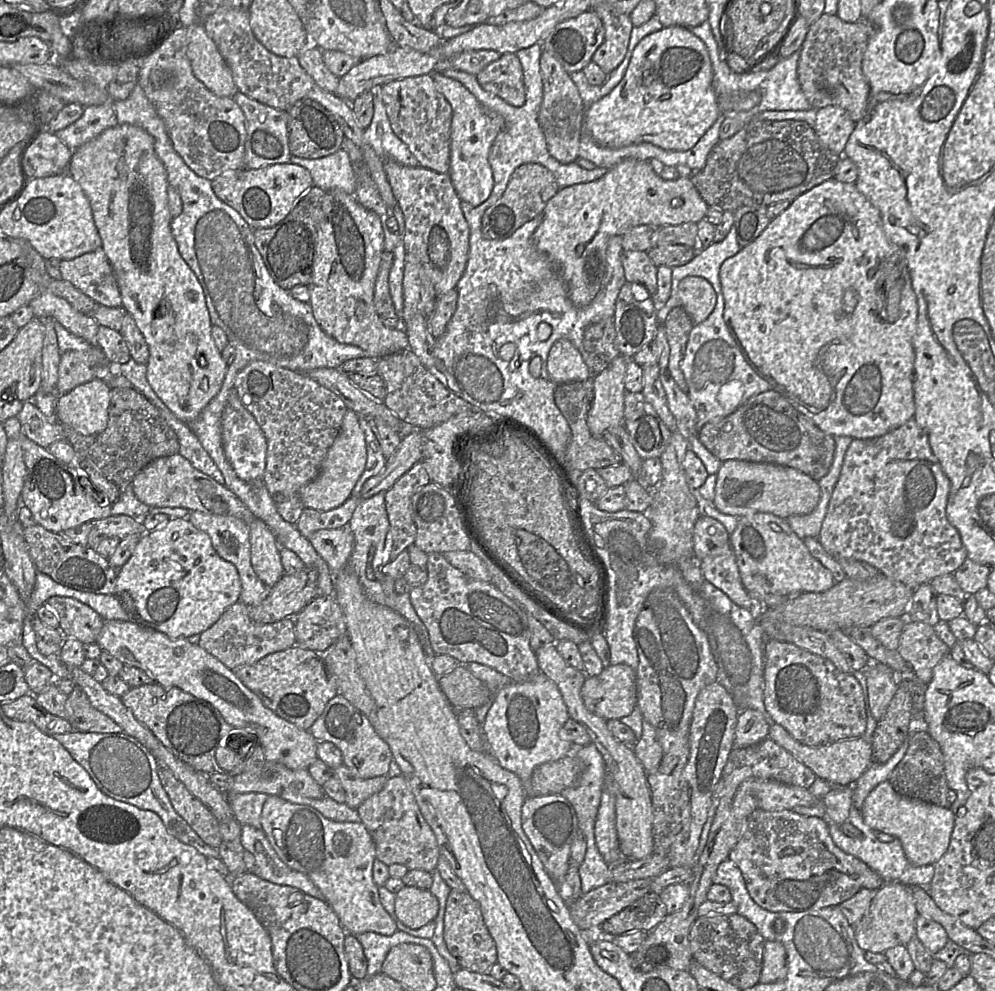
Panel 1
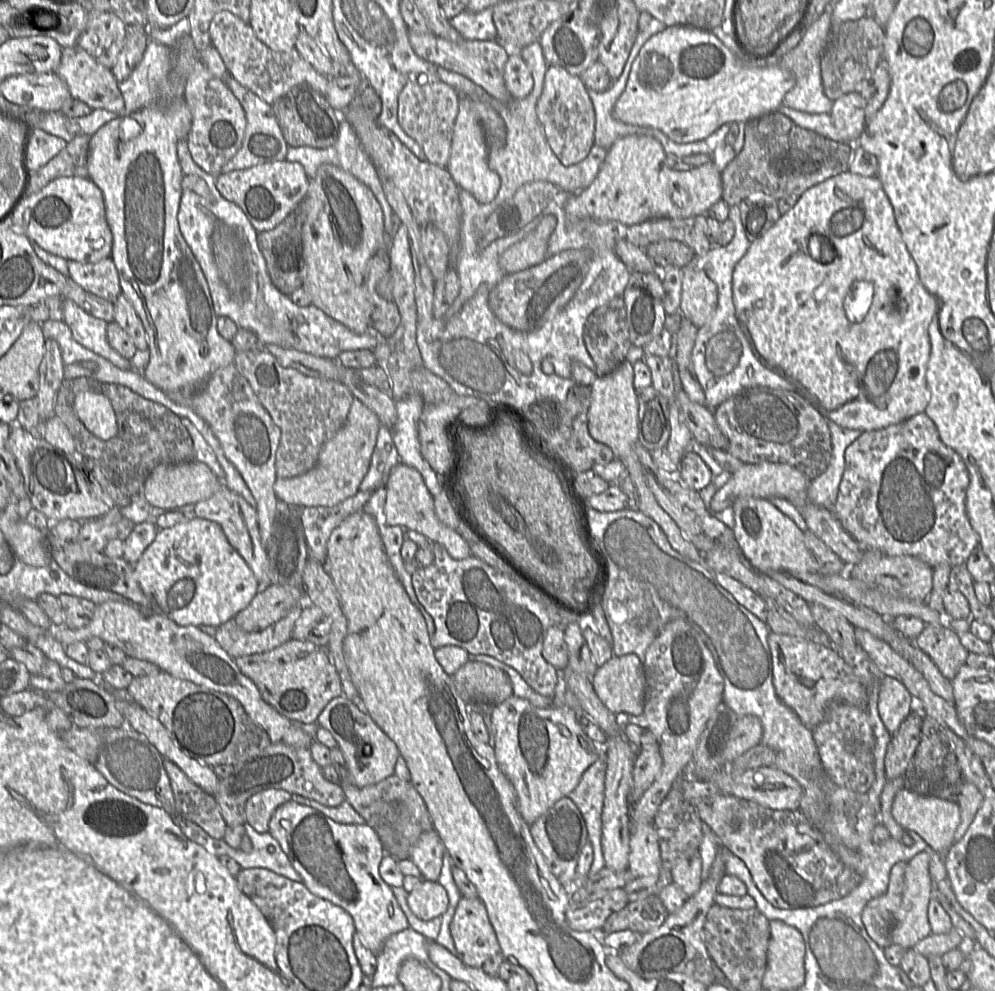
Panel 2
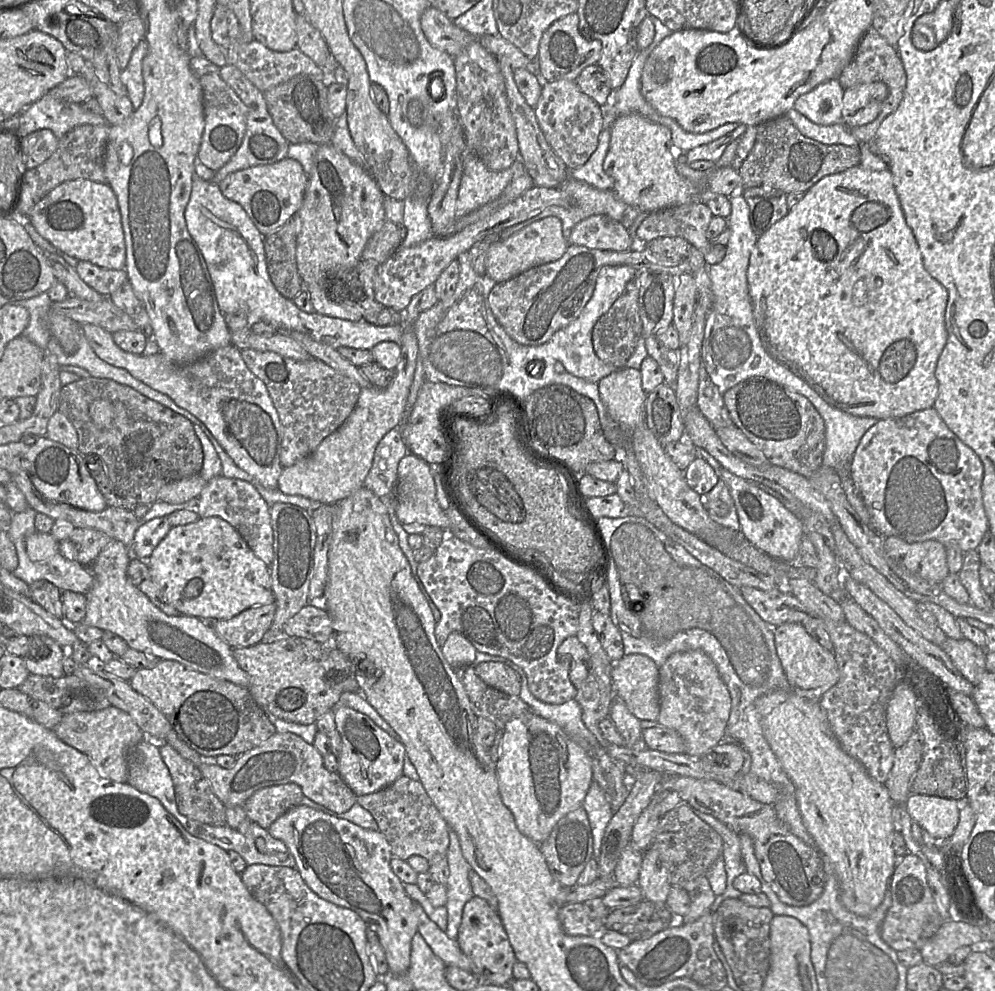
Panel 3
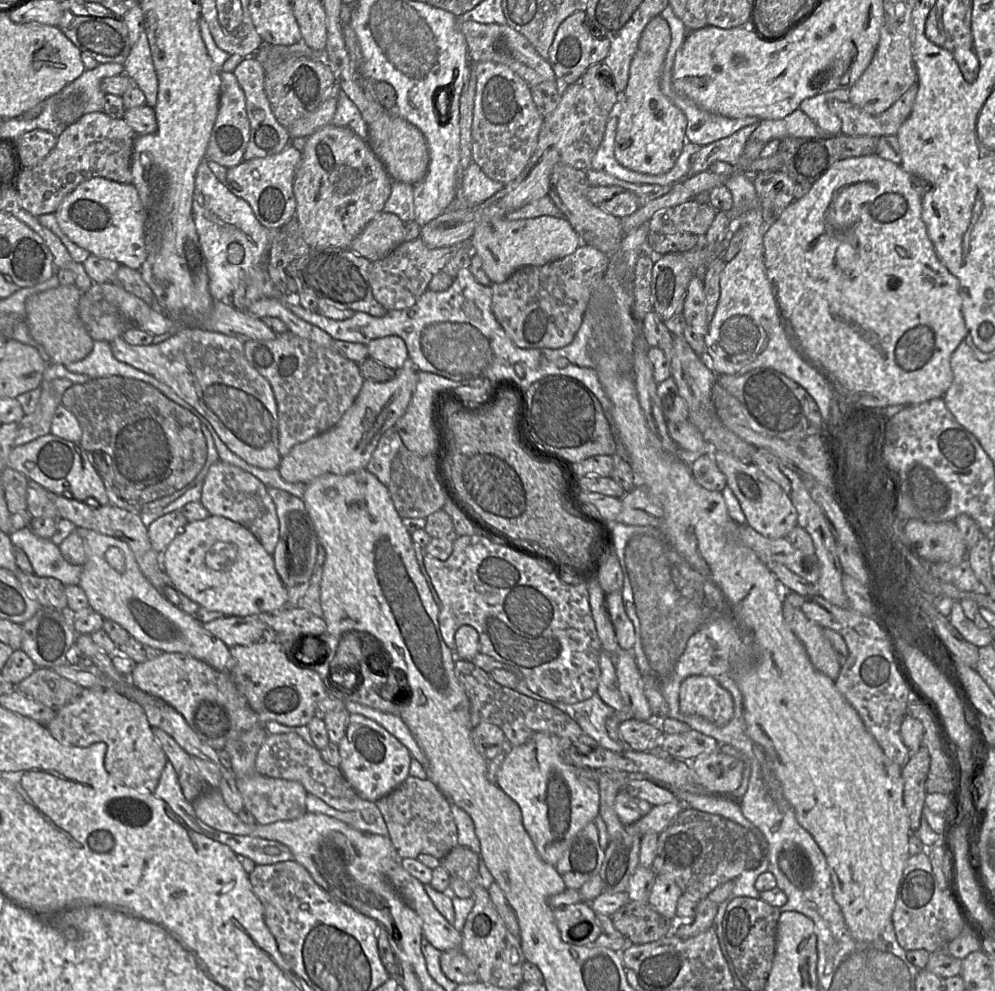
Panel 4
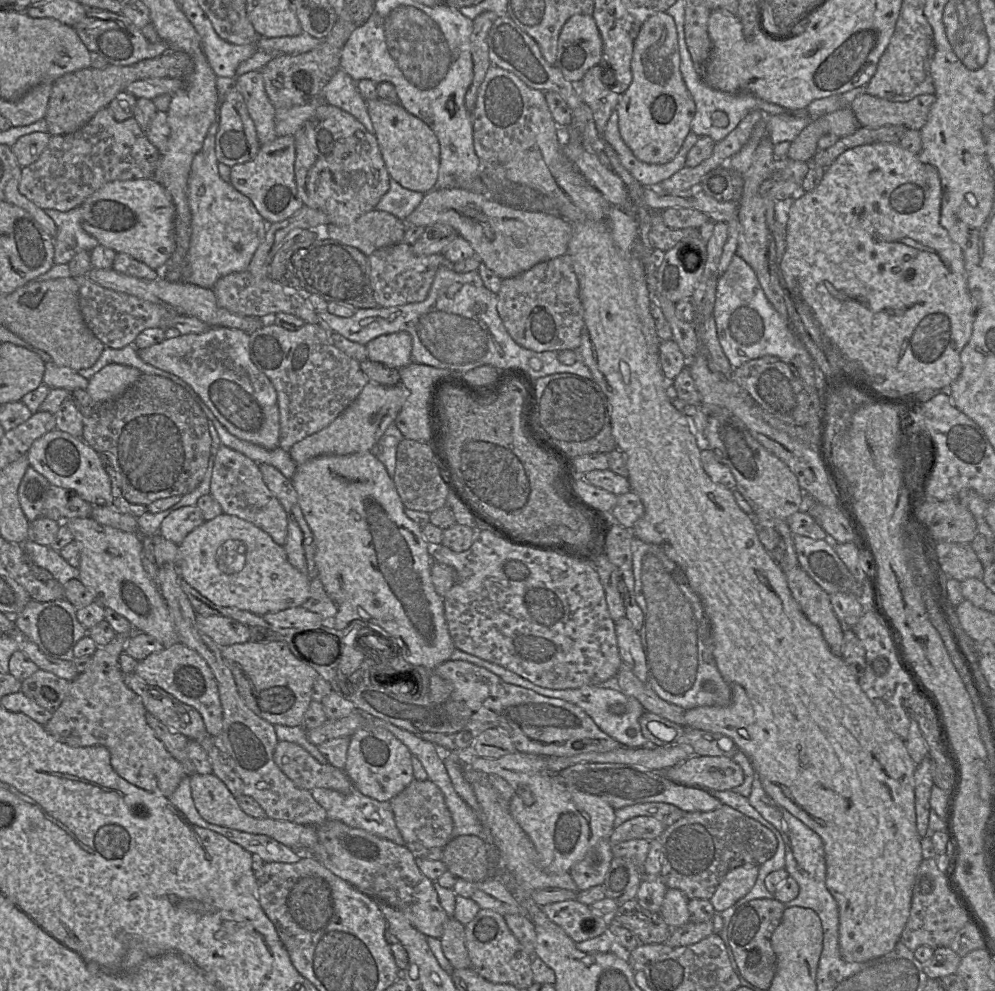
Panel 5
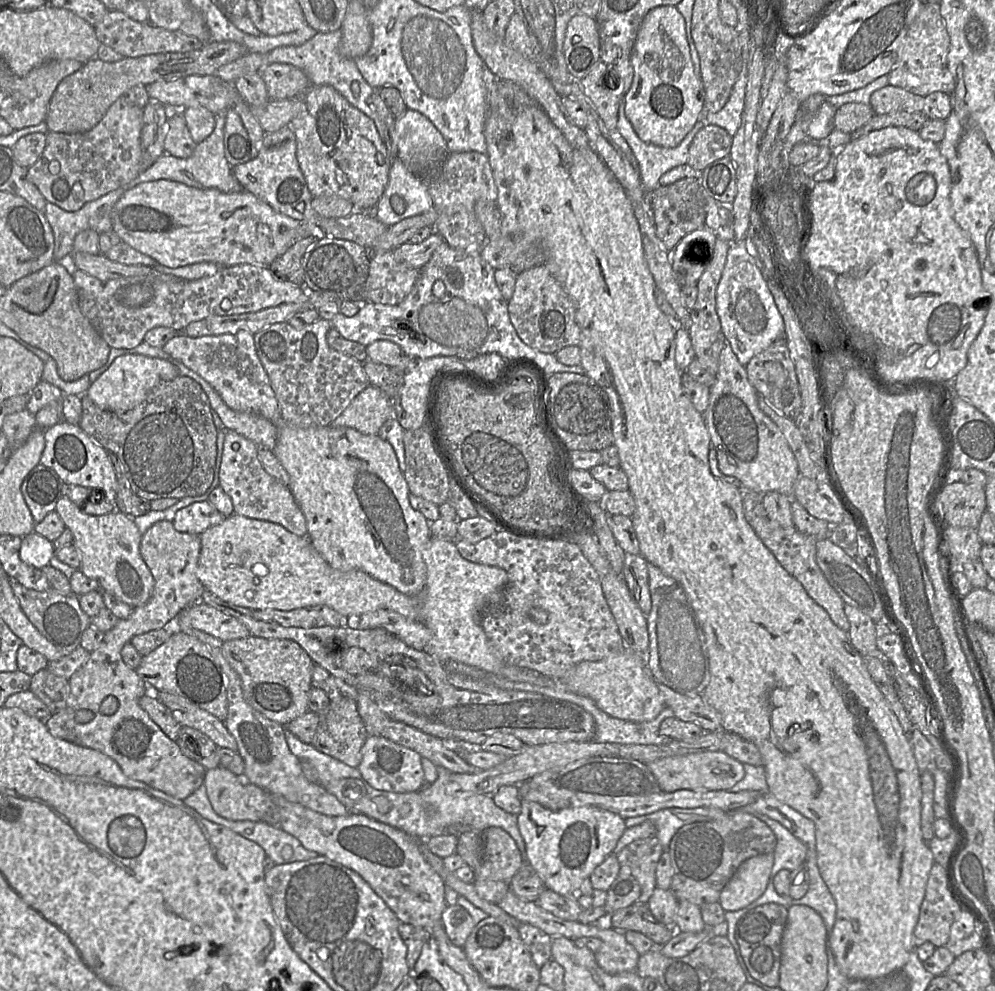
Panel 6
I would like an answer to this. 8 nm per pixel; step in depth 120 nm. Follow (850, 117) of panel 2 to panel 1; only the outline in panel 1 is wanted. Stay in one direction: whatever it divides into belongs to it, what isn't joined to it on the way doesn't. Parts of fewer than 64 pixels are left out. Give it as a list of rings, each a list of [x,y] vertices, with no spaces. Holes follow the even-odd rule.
[[[826,106],[817,110],[814,130],[823,144],[842,155],[855,124],[845,109]]]

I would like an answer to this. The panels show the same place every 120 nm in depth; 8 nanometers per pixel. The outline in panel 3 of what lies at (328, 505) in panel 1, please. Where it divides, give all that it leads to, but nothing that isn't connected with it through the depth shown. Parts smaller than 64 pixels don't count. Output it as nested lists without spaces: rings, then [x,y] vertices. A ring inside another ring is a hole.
[[[431,285],[413,296],[409,305],[399,312],[403,334],[401,354],[392,382],[384,388],[373,385],[361,388],[356,405],[344,423],[325,437],[309,456],[282,469],[277,482],[277,488],[282,493],[300,495],[315,504],[335,504],[363,487],[377,444],[389,430],[398,427],[405,420],[407,396],[418,359],[414,323],[422,311],[431,308],[438,301]]]

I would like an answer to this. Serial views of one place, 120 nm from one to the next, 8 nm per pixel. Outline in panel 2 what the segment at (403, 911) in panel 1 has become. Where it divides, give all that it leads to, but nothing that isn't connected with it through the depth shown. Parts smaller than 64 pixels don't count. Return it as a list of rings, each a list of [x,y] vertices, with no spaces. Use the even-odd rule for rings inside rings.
[[[422,880],[408,892],[407,903],[418,919],[430,921],[446,912],[449,898],[445,888],[437,881]]]

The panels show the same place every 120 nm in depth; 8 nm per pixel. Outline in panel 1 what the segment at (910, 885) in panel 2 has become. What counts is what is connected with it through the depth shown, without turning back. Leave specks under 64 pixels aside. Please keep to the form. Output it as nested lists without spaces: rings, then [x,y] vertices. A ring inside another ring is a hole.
[[[887,882],[878,889],[868,911],[854,926],[859,947],[865,952],[884,953],[887,949],[904,945],[916,937],[917,908],[910,887],[901,882]]]

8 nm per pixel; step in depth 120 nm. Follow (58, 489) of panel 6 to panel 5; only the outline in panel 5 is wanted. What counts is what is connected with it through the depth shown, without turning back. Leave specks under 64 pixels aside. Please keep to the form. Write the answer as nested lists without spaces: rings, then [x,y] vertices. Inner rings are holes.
[[[29,467],[25,472],[18,489],[21,509],[29,522],[43,517],[43,506],[50,483],[48,480]]]

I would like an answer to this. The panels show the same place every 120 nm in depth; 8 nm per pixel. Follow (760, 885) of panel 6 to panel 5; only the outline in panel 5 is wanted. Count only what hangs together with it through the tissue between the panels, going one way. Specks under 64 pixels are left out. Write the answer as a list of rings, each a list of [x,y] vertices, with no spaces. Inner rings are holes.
[[[744,865],[730,871],[710,899],[716,913],[735,905],[755,885],[759,866]]]

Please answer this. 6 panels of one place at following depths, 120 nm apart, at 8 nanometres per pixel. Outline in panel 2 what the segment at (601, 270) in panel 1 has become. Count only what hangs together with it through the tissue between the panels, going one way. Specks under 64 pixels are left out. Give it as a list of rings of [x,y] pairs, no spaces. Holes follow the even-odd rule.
[[[627,135],[616,140],[592,184],[573,193],[566,202],[566,221],[618,221],[629,227],[651,219],[685,219],[707,214],[722,198],[721,171],[712,161],[689,171],[676,171],[667,166],[666,157],[655,138]]]

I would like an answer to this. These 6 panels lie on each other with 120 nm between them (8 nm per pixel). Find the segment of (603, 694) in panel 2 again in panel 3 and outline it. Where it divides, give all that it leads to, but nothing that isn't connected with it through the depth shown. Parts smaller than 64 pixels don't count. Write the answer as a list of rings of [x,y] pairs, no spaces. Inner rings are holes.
[[[632,654],[613,663],[611,679],[615,698],[621,699],[640,721],[657,721],[659,671],[647,656]]]

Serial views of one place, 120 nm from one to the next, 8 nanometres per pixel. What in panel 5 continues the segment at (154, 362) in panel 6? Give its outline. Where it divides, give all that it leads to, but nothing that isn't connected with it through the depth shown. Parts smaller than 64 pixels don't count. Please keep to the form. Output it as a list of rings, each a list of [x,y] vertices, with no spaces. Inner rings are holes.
[[[109,364],[88,380],[86,391],[97,401],[106,401],[122,395],[141,375],[138,369]]]

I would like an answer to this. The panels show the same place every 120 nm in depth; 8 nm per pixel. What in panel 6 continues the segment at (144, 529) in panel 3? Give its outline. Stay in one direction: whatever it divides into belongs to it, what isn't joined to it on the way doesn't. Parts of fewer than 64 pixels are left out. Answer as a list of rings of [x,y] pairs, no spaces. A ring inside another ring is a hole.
[[[201,501],[180,509],[172,524],[178,532],[200,535],[208,528],[221,523],[225,518],[208,501]]]

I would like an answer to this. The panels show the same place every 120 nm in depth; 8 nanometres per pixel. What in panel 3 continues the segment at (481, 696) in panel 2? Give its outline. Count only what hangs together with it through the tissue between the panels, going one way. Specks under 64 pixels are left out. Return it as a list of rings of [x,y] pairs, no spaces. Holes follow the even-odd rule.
[[[482,662],[474,666],[477,676],[488,686],[511,696],[519,696],[520,678],[508,666],[498,662]]]

